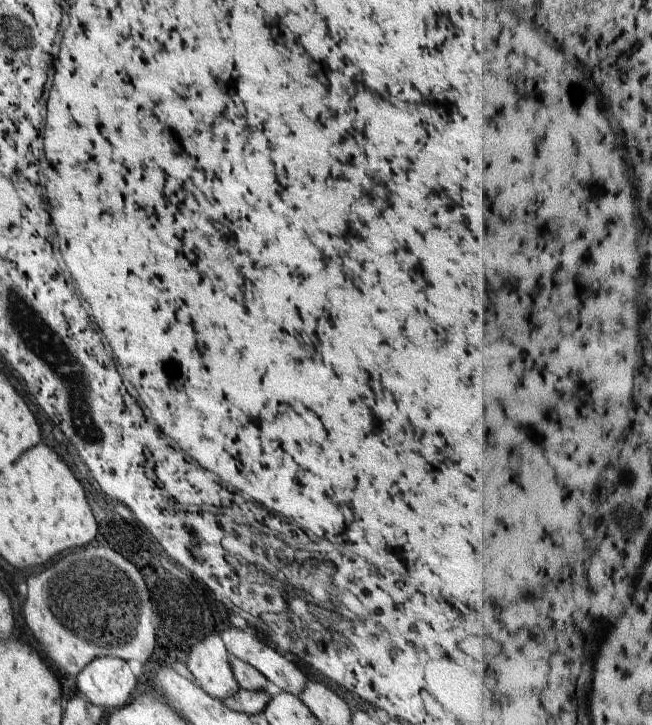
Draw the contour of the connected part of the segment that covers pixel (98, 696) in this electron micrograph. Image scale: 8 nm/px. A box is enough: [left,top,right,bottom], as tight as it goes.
[76,656,137,709]

